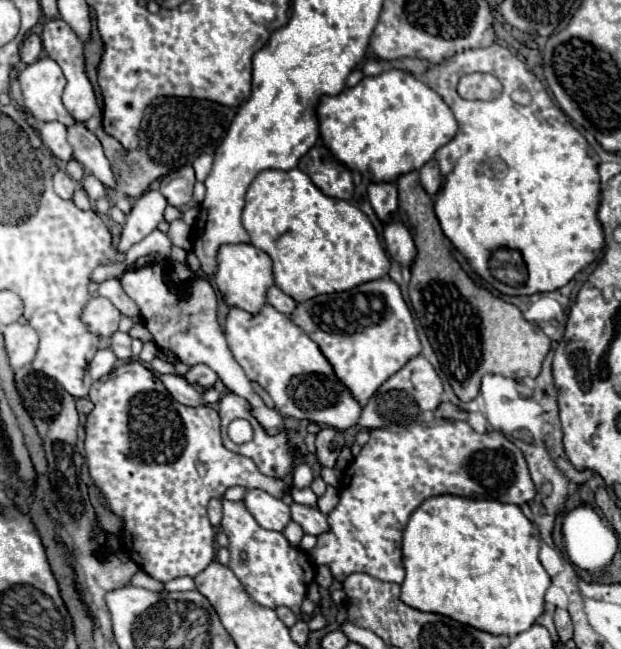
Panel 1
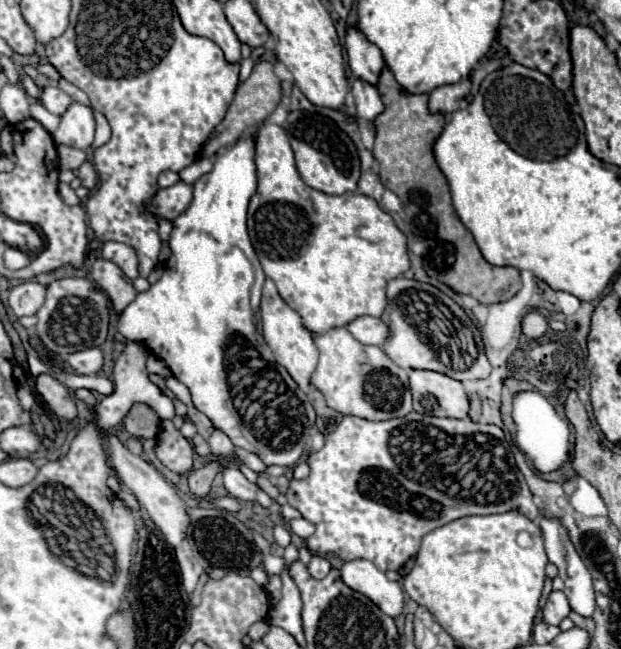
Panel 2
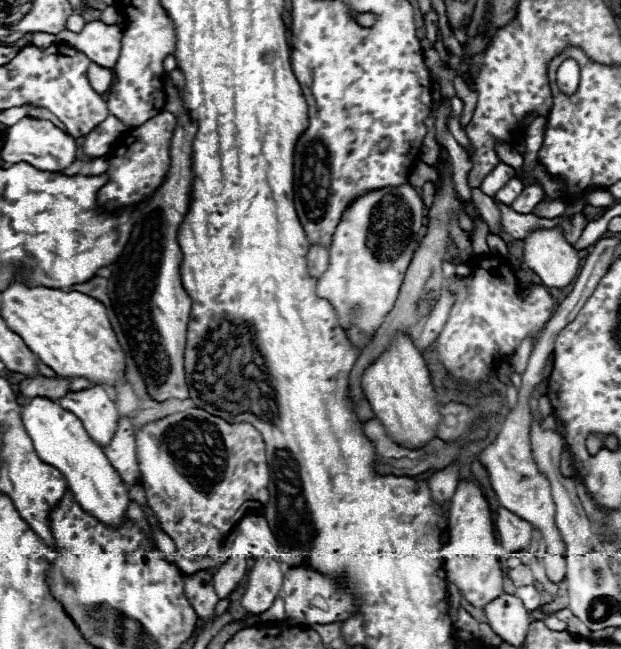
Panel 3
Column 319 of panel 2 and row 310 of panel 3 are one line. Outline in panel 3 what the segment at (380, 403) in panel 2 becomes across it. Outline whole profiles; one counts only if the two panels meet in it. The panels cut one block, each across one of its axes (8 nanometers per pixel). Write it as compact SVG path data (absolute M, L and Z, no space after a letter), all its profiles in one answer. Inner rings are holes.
M400 184L400 186L386 186L382 190L372 190L366 194L360 194L358 198L354 198L354 202L342 212L342 218L334 230L332 236L332 244L330 244L330 254L328 254L328 268L326 272L320 276L318 280L318 296L328 300L332 304L332 308L338 314L338 322L340 326L348 328L350 324L350 308L354 304L360 304L362 314L356 316L356 324L366 332L366 334L374 334L374 330L382 324L384 316L392 310L406 268L412 260L412 254L418 246L418 230L424 226L426 220L426 208L424 202L418 194L418 190L410 184Z

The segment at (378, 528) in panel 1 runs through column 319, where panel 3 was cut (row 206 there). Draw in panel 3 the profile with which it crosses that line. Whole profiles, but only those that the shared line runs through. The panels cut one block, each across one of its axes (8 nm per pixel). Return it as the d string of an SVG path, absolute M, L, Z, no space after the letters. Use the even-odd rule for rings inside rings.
M554 200L554 202L546 202L546 204L538 204L538 206L534 208L534 214L536 214L536 216L540 216L540 218L548 218L548 220L558 218L558 216L562 216L564 212L566 212L566 208L564 208L564 202L562 202L562 200Z

